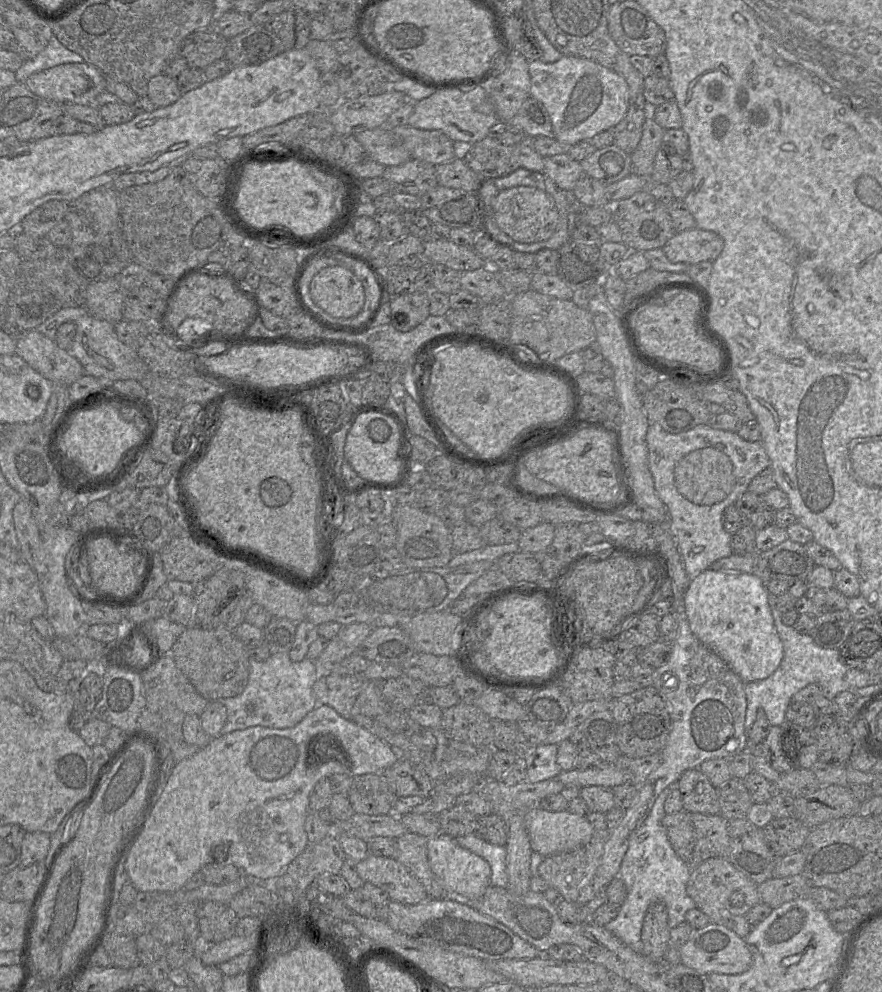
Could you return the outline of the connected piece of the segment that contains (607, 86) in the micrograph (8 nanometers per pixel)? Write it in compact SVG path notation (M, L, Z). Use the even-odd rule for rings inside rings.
M562 56L558 61L529 62L530 96L543 104L549 114L554 137L566 146L589 141L603 131L611 131L626 115L628 109L628 84L615 71L585 58Z

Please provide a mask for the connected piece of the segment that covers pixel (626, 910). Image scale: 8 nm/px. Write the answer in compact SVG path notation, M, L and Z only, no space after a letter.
M666 788L659 794L652 808L629 839L618 873L618 878L626 885L627 895L619 907L617 916L603 926L637 953L643 953L641 930L646 911L651 903L664 902L670 929L684 923L686 912L696 908L694 901L686 892L691 867L675 853L663 827L663 818L666 815L664 803L670 789Z

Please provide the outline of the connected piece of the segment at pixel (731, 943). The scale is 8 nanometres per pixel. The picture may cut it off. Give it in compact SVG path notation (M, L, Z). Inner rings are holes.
M710 922L704 928L693 929L689 940L678 951L683 965L702 974L738 975L752 964L752 954L745 939L718 923Z

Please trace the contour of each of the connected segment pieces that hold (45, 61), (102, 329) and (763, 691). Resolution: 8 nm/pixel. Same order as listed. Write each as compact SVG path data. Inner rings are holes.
M53 35L48 45L39 54L32 59L25 60L15 72L16 81L25 82L32 74L57 65L84 62L84 59L79 54L67 49Z
M85 306L61 308L39 325L35 331L49 339L55 339L58 327L66 322L72 322L76 325L76 335L69 352L83 366L84 375L98 377L109 383L114 383L119 380L142 381L148 374L149 369L138 356L136 347L130 347L118 338L115 324L93 317Z
M769 595L769 607L774 619L777 633L782 641L783 659L776 671L768 678L761 681L744 683L746 695L746 715L744 727L747 731L747 739L748 731L756 721L756 713L758 710L763 710L765 712L767 720L772 727L785 726L785 713L787 707L791 703L792 696L809 685L817 685L822 692L822 696L829 700L833 700L840 693L850 690L850 686L845 680L848 668L842 662L839 650L823 649L815 644L810 634L800 634L794 629L794 627L785 625L781 620L783 613L778 611L776 608L776 596Z

